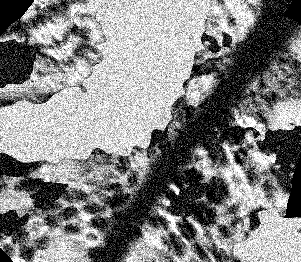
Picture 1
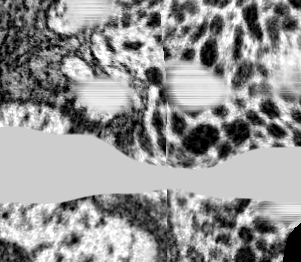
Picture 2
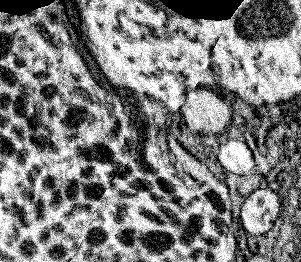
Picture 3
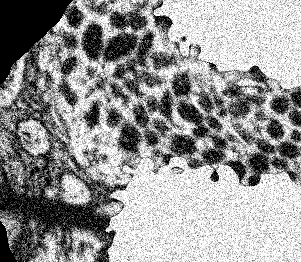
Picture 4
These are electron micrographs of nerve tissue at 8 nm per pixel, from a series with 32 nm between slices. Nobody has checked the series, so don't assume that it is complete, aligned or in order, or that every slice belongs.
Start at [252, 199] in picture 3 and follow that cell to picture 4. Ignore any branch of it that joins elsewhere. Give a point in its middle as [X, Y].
[34, 141]

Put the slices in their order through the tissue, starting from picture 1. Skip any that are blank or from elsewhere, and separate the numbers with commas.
1, 3, 2, 4

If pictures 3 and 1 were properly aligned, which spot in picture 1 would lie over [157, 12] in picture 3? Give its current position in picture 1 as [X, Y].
[53, 22]

